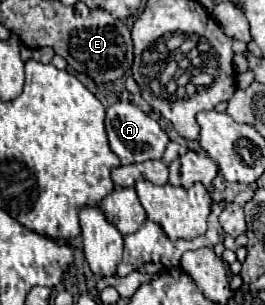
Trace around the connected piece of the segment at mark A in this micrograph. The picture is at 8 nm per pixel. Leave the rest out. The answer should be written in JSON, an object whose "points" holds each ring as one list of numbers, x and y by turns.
{"points":[[115,103,107,109,105,117,105,131,109,137,111,151,121,159,121,165,131,165,131,163,141,163,147,159,161,159,165,145,169,143,167,133,159,127,155,119,145,115,139,107,133,103]]}

